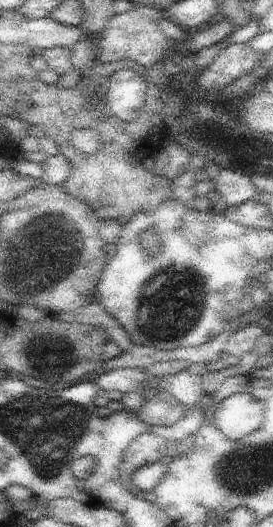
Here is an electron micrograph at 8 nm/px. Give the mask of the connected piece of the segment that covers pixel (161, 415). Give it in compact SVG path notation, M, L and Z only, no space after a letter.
M160 390L150 401L144 403L138 418L150 426L172 426L185 415L186 408L170 393Z

